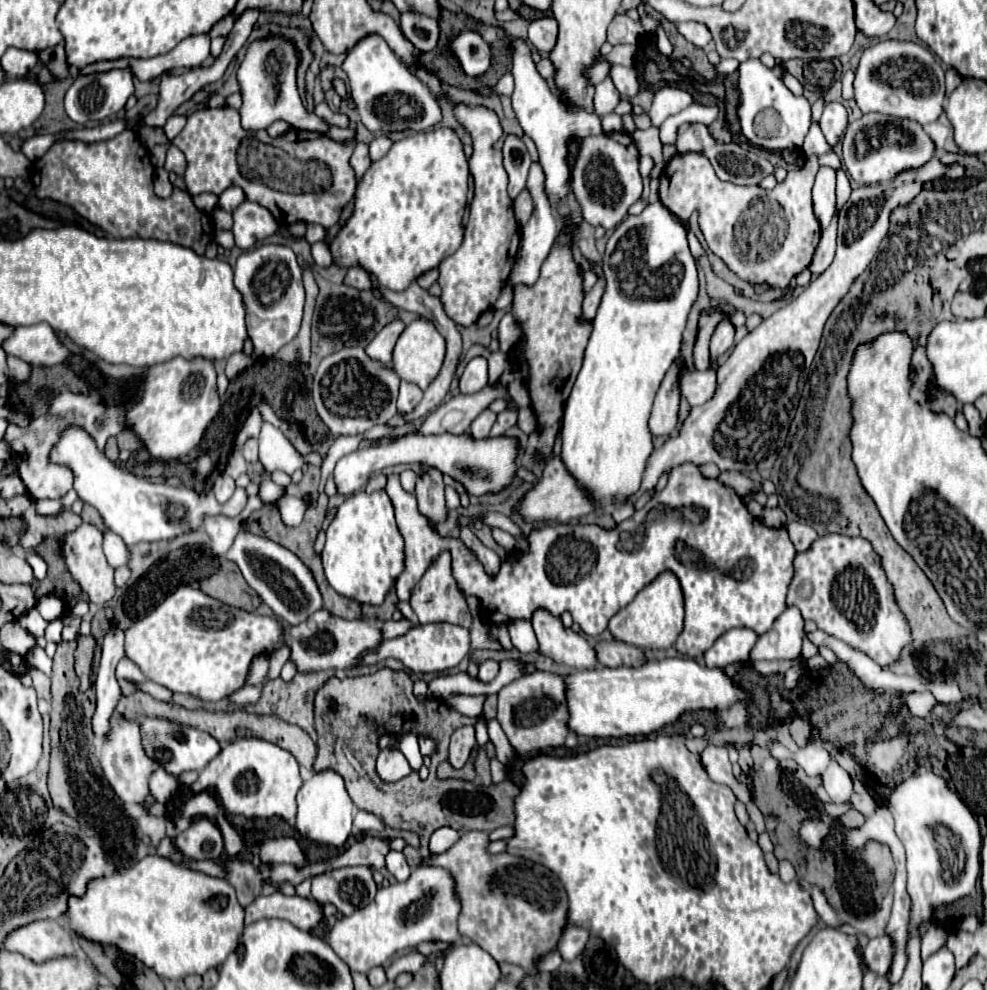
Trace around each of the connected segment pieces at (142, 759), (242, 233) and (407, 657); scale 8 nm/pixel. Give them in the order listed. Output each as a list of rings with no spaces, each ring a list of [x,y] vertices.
[[[113,714],[109,740],[101,744],[101,766],[107,782],[111,784],[115,794],[123,800],[127,815],[136,818],[136,807],[143,806],[145,798],[149,796],[149,776],[155,768],[159,768],[159,764],[149,760],[141,748],[141,734],[137,722],[129,722]]]
[[[243,200],[233,210],[231,232],[235,236],[235,246],[241,250],[253,248],[257,242],[275,234],[277,228],[279,228],[279,224],[271,216],[271,212],[265,206],[259,206],[257,202]]]
[[[441,622],[441,624],[427,624],[421,628],[413,628],[405,636],[385,640],[377,648],[377,652],[365,652],[361,664],[375,664],[385,658],[397,658],[413,672],[445,672],[455,668],[461,662],[461,658],[467,656],[467,652],[469,652],[469,630]]]

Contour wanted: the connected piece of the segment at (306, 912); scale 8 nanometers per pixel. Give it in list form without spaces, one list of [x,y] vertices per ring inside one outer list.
[[[273,892],[261,894],[245,908],[245,926],[263,918],[281,918],[291,922],[299,930],[313,930],[323,920],[323,912],[319,902],[315,900]]]

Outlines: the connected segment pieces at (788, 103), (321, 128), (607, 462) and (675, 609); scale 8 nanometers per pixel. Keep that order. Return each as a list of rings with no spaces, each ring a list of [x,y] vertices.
[[[753,58],[739,64],[739,106],[737,116],[741,122],[741,134],[757,148],[769,152],[797,150],[803,146],[803,140],[811,126],[811,104],[805,96],[795,96],[783,80],[767,68],[761,60]]]
[[[281,38],[271,40],[259,40],[253,42],[245,54],[245,60],[239,66],[237,80],[241,84],[243,94],[243,106],[241,106],[241,124],[247,130],[261,130],[273,124],[275,120],[285,120],[293,128],[309,130],[309,132],[327,132],[331,128],[329,122],[323,118],[307,112],[303,108],[301,96],[297,92],[295,84],[295,68],[297,68],[297,54],[291,44],[283,42]]]
[[[659,178],[650,179],[650,196],[647,208],[639,214],[639,216],[627,216],[627,220],[623,220],[615,232],[611,234],[611,238],[607,240],[607,250],[603,254],[603,276],[605,276],[605,292],[597,310],[597,316],[593,320],[593,332],[589,336],[589,344],[585,350],[585,358],[583,358],[583,368],[575,380],[575,386],[571,390],[571,396],[565,402],[565,414],[563,414],[563,450],[561,450],[561,458],[567,466],[567,470],[575,476],[575,480],[579,482],[581,488],[585,488],[589,492],[589,496],[599,504],[599,506],[609,506],[615,502],[623,502],[627,496],[635,494],[639,490],[641,484],[641,476],[647,464],[649,454],[653,452],[653,442],[651,442],[651,432],[647,428],[647,420],[649,420],[649,408],[653,406],[653,398],[655,392],[661,384],[661,380],[665,378],[667,370],[671,368],[671,364],[675,362],[675,358],[681,352],[681,338],[683,338],[683,330],[687,324],[687,316],[691,312],[691,306],[697,300],[699,294],[699,278],[697,278],[697,262],[689,250],[689,242],[687,242],[687,234],[689,228],[683,226],[683,222],[675,220],[675,216],[663,206],[658,195]]]
[[[663,572],[659,578],[655,578],[651,584],[647,584],[631,604],[627,604],[623,610],[619,610],[611,622],[609,630],[611,634],[637,648],[651,648],[651,650],[667,650],[671,648],[679,634],[683,632],[683,618],[685,618],[685,606],[683,606],[683,590],[679,586],[679,580],[673,572]]]

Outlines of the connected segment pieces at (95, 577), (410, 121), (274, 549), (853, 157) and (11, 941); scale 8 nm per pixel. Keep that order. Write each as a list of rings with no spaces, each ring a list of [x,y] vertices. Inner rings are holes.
[[[83,522],[77,530],[61,536],[61,546],[63,546],[61,554],[65,560],[67,572],[73,576],[75,582],[79,582],[81,592],[89,596],[89,602],[103,608],[113,598],[115,584],[113,584],[113,568],[107,564],[101,544],[103,544],[103,532],[97,526],[87,522]]]
[[[369,34],[367,38],[361,38],[351,48],[351,52],[347,52],[341,68],[349,76],[351,96],[361,114],[361,120],[371,132],[395,132],[407,128],[427,130],[441,120],[441,110],[427,84],[423,84],[417,76],[409,72],[409,68],[395,56],[387,42],[379,38],[379,34]]]
[[[241,530],[227,552],[227,560],[231,560],[239,572],[243,574],[245,582],[259,594],[259,598],[291,626],[305,622],[313,612],[323,608],[323,600],[315,578],[305,568],[305,564],[287,548],[271,542],[265,536],[253,536],[247,530]]]
[[[869,112],[851,122],[843,136],[843,166],[859,184],[889,182],[903,170],[917,170],[935,156],[935,142],[925,128],[907,118],[891,118],[879,112]]]
[[[39,920],[19,926],[19,930],[7,934],[3,948],[9,952],[19,952],[33,962],[75,954],[73,936],[61,926],[59,920]]]

